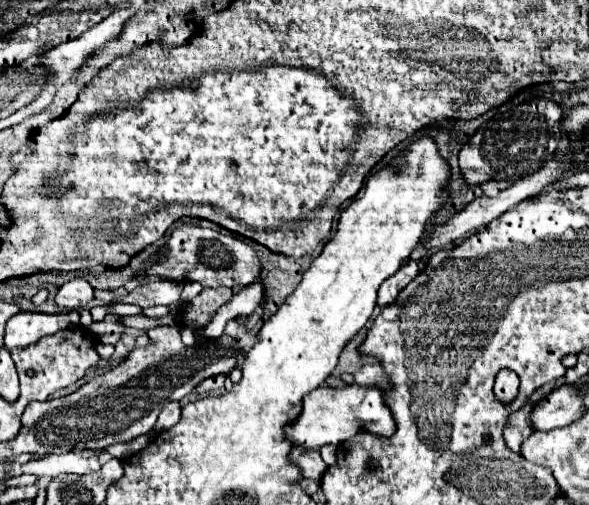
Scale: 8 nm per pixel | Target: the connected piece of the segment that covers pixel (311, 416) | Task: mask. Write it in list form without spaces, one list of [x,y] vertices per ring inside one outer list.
[[[348,385],[346,389],[318,387],[312,393],[304,395],[302,413],[284,427],[284,437],[294,447],[320,449],[322,445],[340,445],[348,441],[362,427],[374,435],[392,435],[396,429],[394,419],[388,407],[384,405],[378,387],[356,387],[356,385]]]

